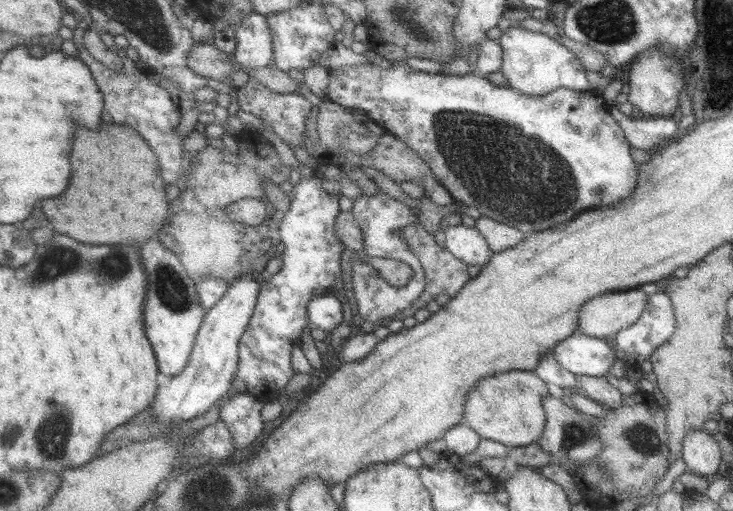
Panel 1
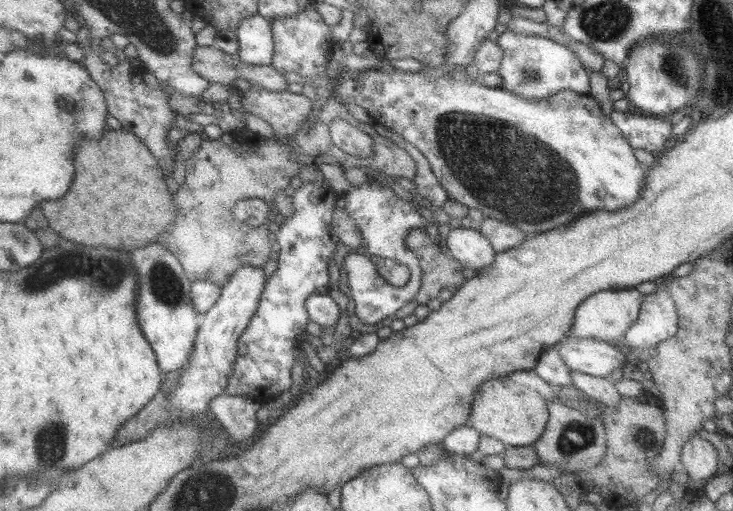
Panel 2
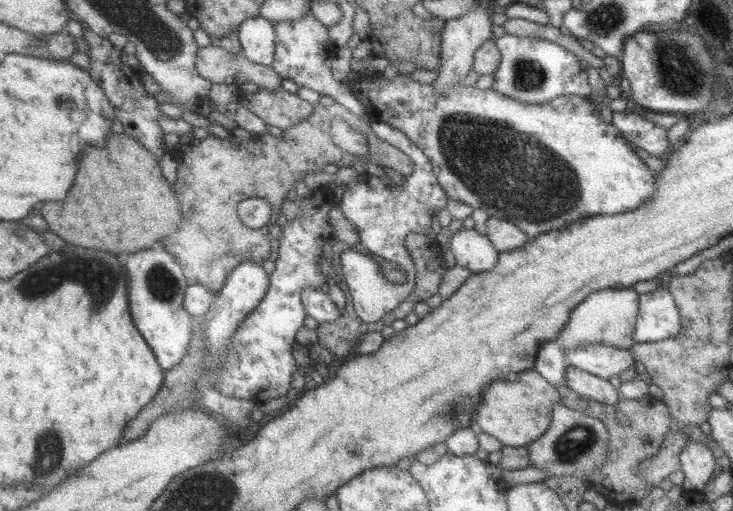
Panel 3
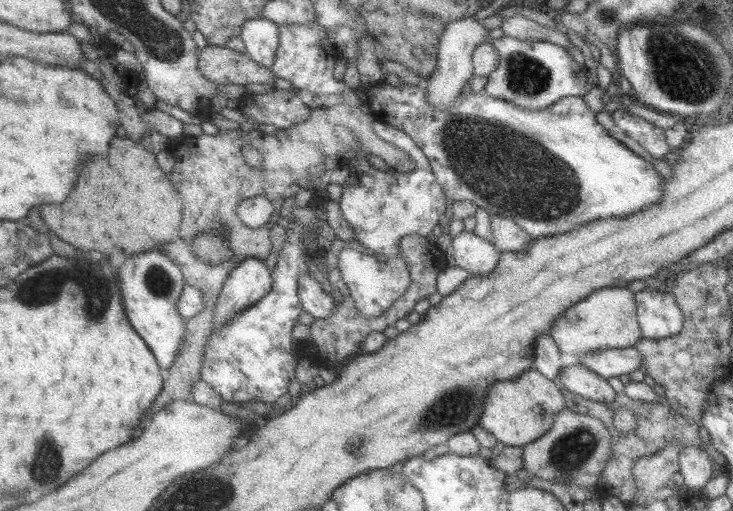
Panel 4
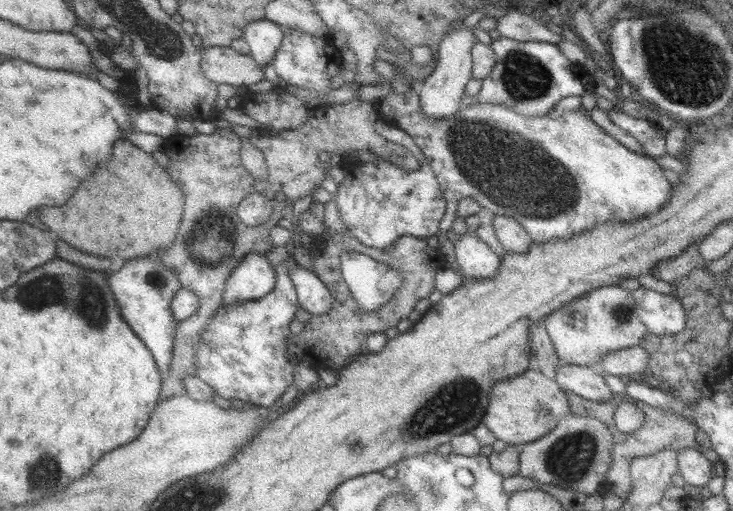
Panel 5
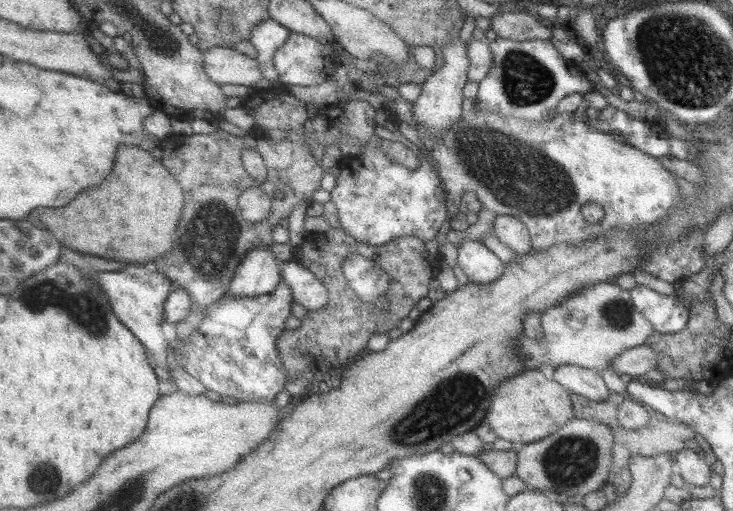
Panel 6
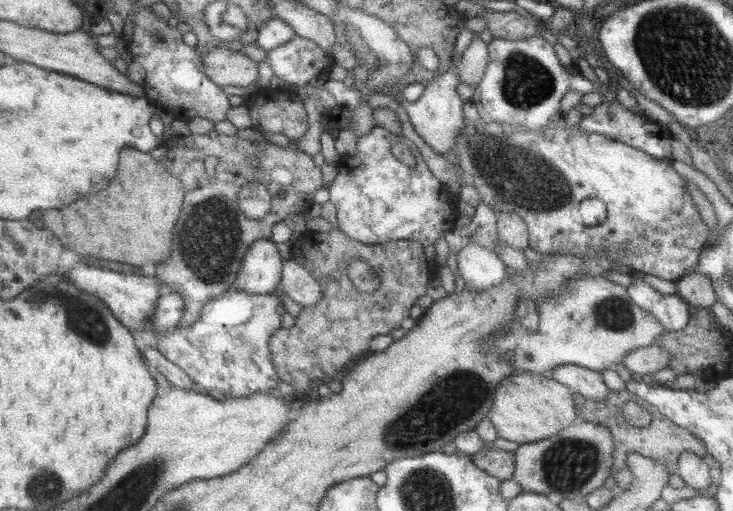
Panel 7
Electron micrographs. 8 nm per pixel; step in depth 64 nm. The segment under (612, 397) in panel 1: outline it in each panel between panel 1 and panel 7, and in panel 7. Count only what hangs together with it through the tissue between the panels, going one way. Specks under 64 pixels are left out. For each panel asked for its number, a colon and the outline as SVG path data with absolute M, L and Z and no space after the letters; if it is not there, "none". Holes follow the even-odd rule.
2: M571 372L571 386L575 386L575 390L589 402L597 402L605 408L617 408L623 400L609 378L593 378L581 372Z
3: M571 366L565 372L565 388L579 394L581 398L587 398L591 402L599 402L605 406L617 406L621 398L619 392L609 384L609 380L599 380L597 376L591 376Z
4: M581 364L565 366L557 376L559 388L565 388L571 394L577 394L581 400L597 402L597 404L613 404L617 394L609 386L607 380L595 376L591 370L583 368Z
5: M561 366L555 374L555 382L563 392L575 394L589 404L603 404L615 398L607 388L603 376L593 368Z
6: M559 366L555 368L553 382L563 386L569 394L585 398L589 404L607 402L609 390L605 388L605 382L601 380L601 372L591 372L577 366Z
7: M573 364L555 368L551 380L563 384L563 388L567 388L571 394L579 394L581 398L591 400L591 402L605 404L605 398L611 392L607 390L603 376L599 372L591 372L587 368L579 368Z

